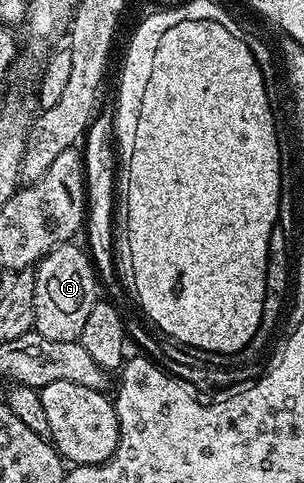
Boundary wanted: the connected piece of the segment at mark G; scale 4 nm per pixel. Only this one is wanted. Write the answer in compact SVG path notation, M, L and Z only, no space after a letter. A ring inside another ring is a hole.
M69 242L54 247L34 268L36 295L32 303L35 306L33 329L41 338L49 341L77 341L97 301L97 272L91 262L91 256L82 246L75 246L74 242Z

